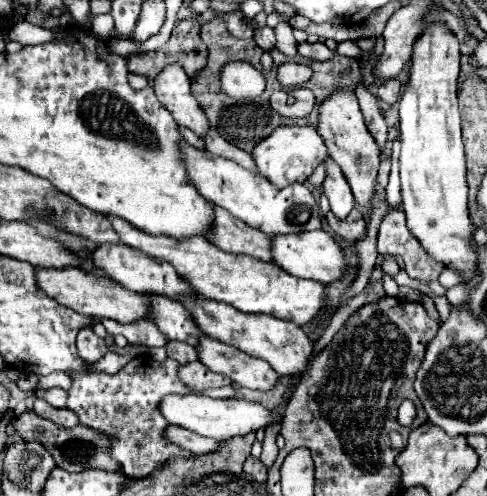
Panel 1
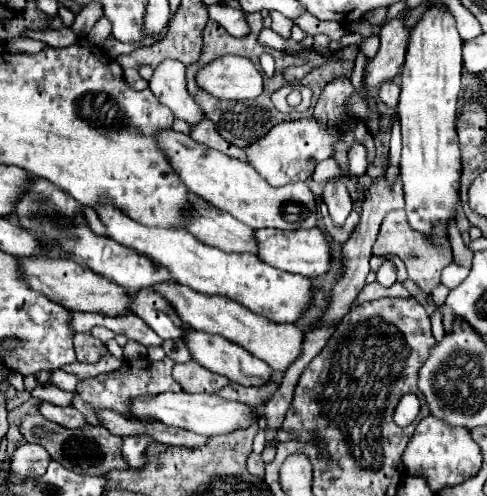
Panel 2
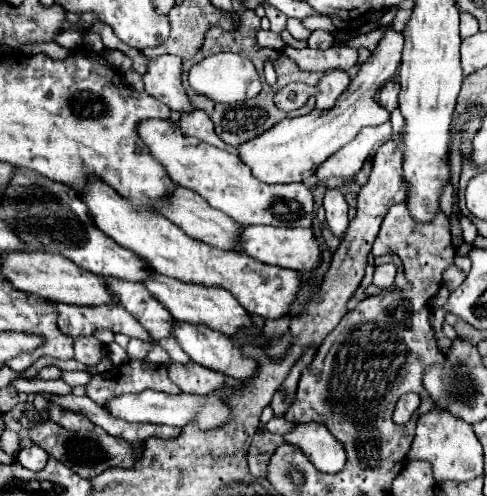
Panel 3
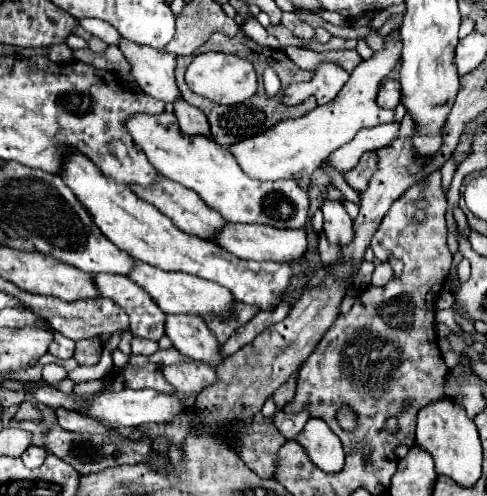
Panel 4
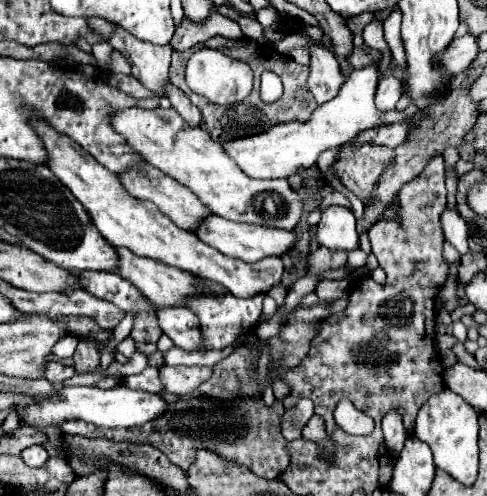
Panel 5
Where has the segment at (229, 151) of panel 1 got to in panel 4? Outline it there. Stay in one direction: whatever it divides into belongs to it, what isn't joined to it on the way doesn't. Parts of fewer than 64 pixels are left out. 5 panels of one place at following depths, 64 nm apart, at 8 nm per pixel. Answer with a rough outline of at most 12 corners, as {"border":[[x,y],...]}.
{"border":[[184,98],[174,114],[184,134],[208,134],[202,110]]}

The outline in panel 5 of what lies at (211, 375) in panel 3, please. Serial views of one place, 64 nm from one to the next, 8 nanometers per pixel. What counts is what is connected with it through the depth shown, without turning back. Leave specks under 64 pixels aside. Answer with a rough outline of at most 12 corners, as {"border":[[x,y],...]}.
{"border":[[164,366],[164,392],[192,394],[212,368]]}

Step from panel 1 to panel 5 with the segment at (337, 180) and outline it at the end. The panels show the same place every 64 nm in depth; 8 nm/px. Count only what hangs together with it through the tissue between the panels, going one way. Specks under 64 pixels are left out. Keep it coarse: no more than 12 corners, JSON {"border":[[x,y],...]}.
{"border":[[330,206],[316,226],[316,242],[330,252],[360,246],[356,218]]}

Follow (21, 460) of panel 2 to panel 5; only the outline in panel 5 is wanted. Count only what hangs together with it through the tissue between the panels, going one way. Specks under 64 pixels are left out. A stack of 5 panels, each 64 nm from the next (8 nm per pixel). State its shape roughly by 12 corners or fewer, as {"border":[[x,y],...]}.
{"border":[[44,446],[24,448],[24,462],[30,468],[44,466],[48,452]]}

